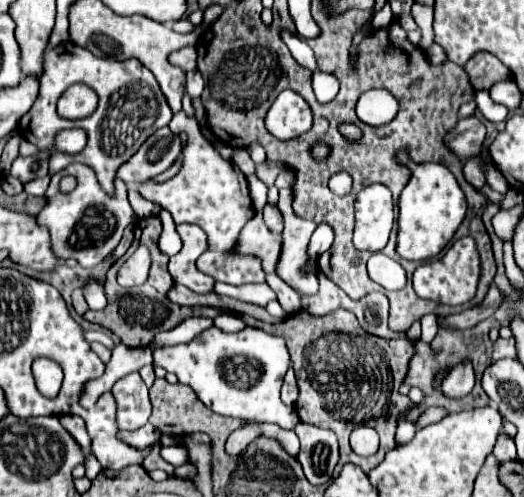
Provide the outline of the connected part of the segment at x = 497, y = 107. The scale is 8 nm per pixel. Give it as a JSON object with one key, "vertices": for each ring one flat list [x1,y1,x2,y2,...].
{"vertices":[[480,90,480,92,476,94,476,104,478,104,478,108,482,110,482,114,484,114,490,122,502,122,502,120,506,120,506,116,508,116,508,108,502,106,502,104,496,104,496,102,490,98,488,90]]}

